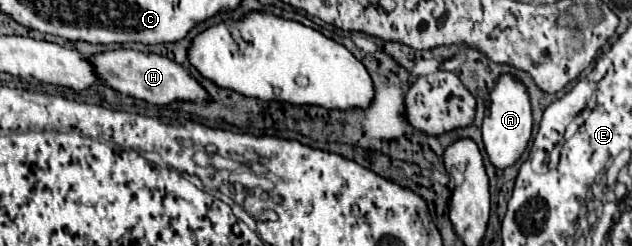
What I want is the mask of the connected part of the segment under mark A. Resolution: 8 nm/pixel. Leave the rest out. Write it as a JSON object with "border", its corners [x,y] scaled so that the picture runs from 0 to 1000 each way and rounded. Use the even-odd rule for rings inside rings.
{"border":[[[793,309],[783,358],[777,366],[774,439],[767,447],[767,488],[764,488],[767,618],[786,691],[799,691],[824,642],[824,626],[837,585],[840,520],[843,520],[843,480],[840,480],[840,423],[831,350],[812,325],[809,309]]]}

